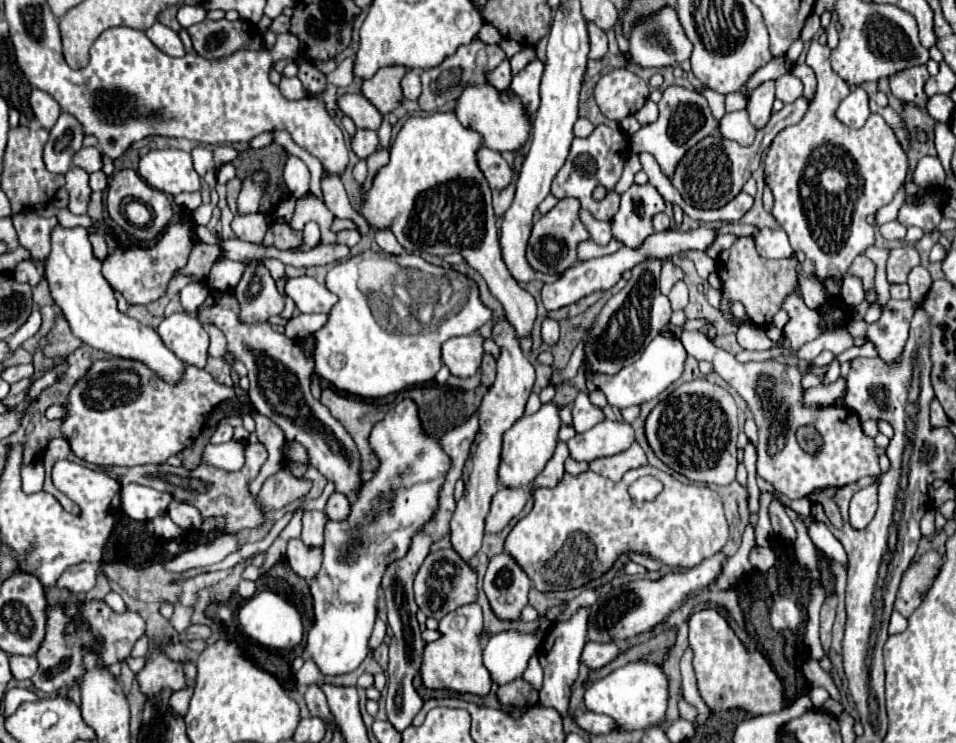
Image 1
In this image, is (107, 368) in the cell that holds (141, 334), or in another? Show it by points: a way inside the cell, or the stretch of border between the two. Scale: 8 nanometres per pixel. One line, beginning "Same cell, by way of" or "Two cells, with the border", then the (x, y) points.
Two cells, with the border (105, 356), (142, 361), (169, 383), (178, 382), (186, 364)

